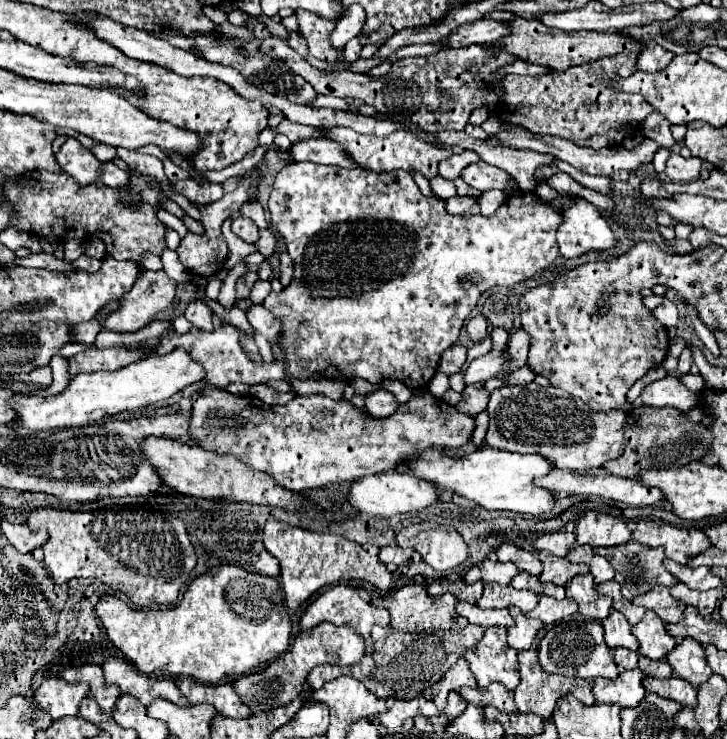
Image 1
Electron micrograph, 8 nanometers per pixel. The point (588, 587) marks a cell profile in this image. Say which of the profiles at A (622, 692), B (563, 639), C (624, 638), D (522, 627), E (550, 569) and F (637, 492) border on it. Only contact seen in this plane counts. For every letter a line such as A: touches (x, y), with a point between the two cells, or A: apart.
A: apart
B: touches (594, 620)
C: touches (607, 615)
D: apart
E: touches (575, 576)
F: apart

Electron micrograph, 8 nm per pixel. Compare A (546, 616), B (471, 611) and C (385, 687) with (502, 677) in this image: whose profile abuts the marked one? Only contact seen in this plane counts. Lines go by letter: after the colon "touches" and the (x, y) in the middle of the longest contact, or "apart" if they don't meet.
A: apart
B: touches (496, 625)
C: touches (475, 643)

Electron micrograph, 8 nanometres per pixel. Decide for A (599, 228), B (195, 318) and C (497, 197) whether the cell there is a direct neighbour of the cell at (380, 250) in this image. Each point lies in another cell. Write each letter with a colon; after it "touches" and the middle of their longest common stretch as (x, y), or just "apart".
A: touches (556, 233)
B: touches (204, 329)
C: touches (495, 211)

